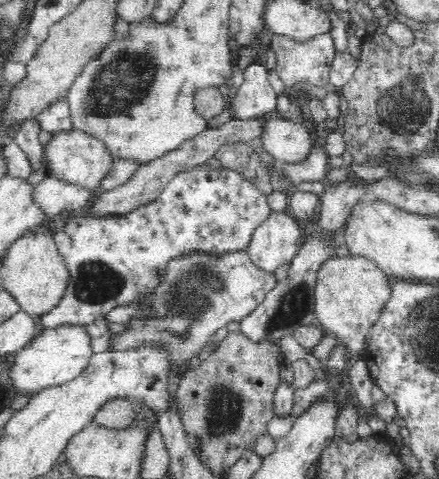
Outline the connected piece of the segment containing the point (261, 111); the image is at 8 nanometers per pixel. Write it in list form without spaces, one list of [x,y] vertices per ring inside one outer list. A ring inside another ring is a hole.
[[[252,63],[237,81],[233,110],[236,119],[248,120],[274,111],[277,94],[268,83],[265,65]]]

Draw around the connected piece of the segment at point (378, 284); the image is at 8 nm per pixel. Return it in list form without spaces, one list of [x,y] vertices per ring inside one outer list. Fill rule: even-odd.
[[[352,254],[345,257],[334,256],[327,260],[318,271],[317,286],[314,292],[315,317],[325,330],[334,332],[347,352],[363,356],[366,335],[369,334],[373,324],[378,322],[386,303],[393,298],[393,282],[394,279],[390,278],[371,258]]]

